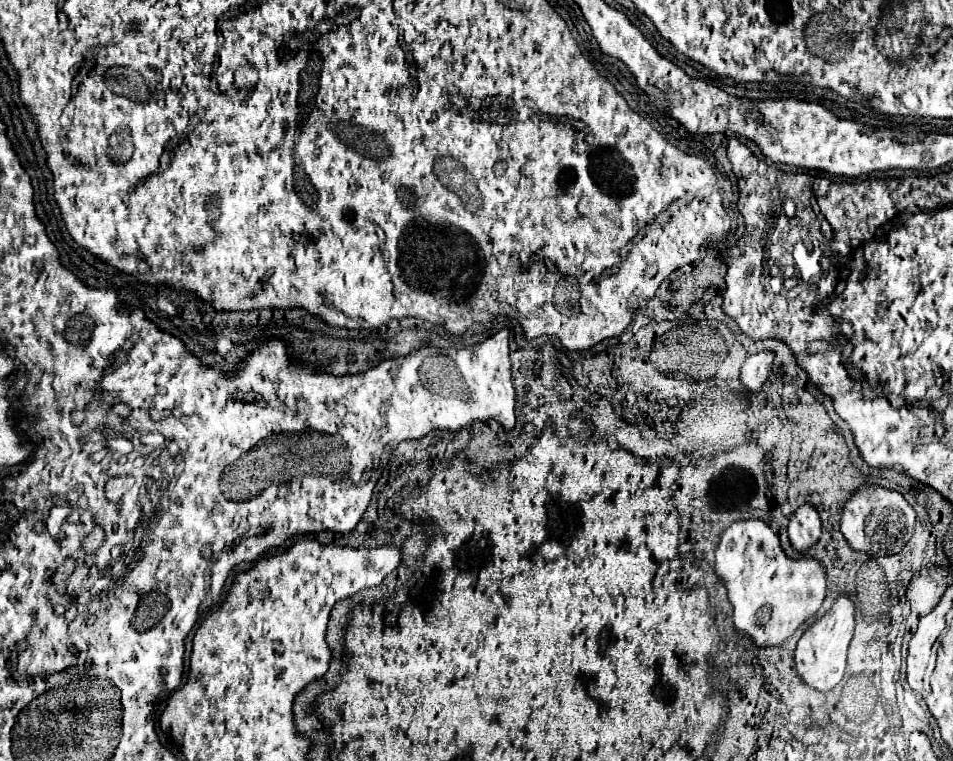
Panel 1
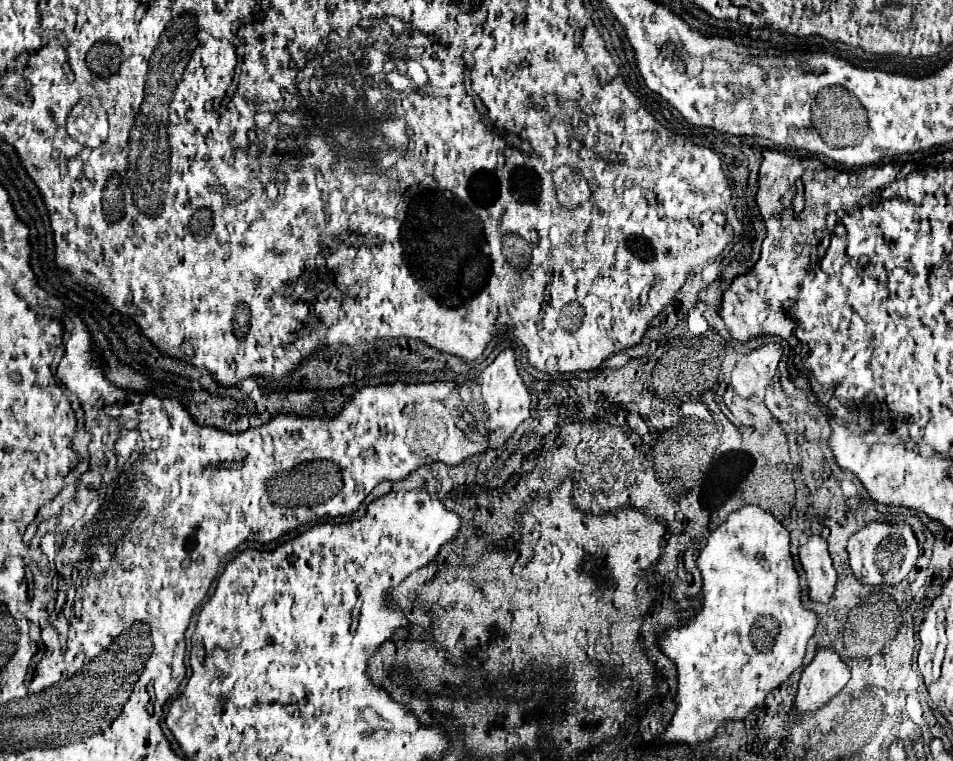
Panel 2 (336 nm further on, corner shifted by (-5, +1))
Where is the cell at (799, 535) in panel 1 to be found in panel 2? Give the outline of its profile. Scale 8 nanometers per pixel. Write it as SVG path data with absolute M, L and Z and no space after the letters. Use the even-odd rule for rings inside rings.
M810 536L808 542L800 546L800 564L808 578L810 600L822 604L830 602L836 590L836 570L822 536Z

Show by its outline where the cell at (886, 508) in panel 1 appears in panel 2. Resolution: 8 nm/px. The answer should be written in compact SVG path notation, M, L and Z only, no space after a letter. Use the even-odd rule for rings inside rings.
M872 522L864 526L860 532L856 532L854 536L850 536L848 556L850 556L850 568L862 584L870 584L870 586L900 584L916 564L918 540L910 526Z

